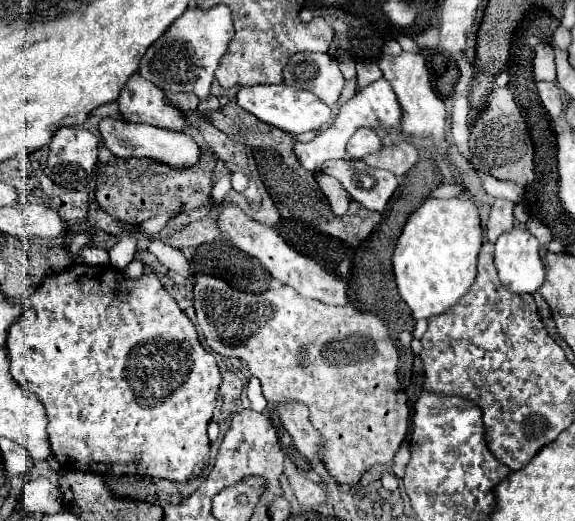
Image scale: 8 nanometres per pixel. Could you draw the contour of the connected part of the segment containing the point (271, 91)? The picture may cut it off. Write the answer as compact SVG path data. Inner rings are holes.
M252 85L252 87L240 87L236 101L240 107L256 115L260 121L270 123L282 131L288 133L306 133L306 131L318 131L332 119L332 109L320 101L314 93L292 89L286 85Z

